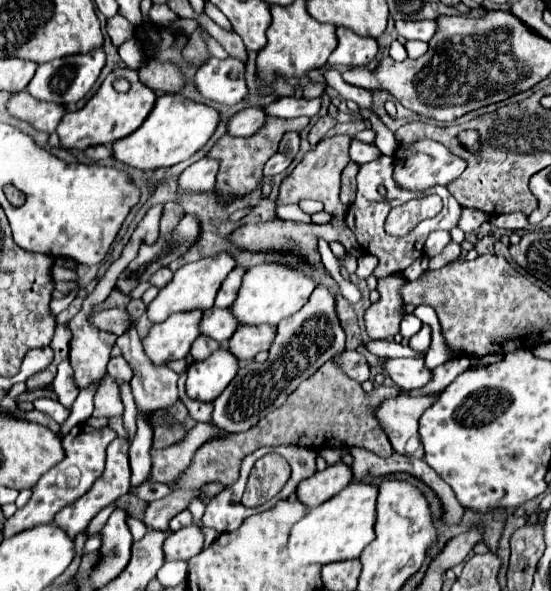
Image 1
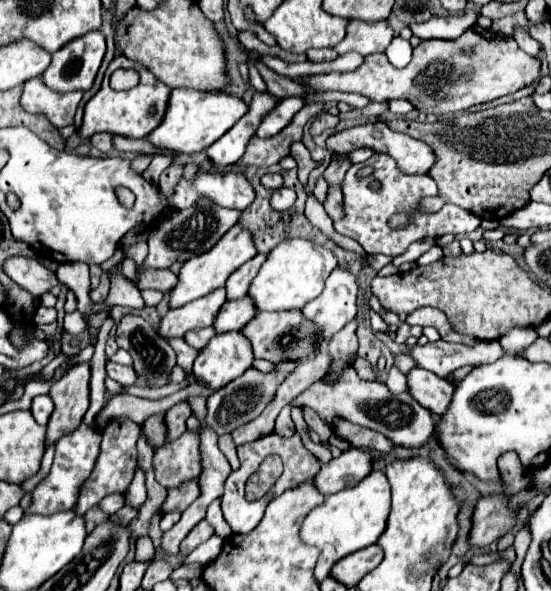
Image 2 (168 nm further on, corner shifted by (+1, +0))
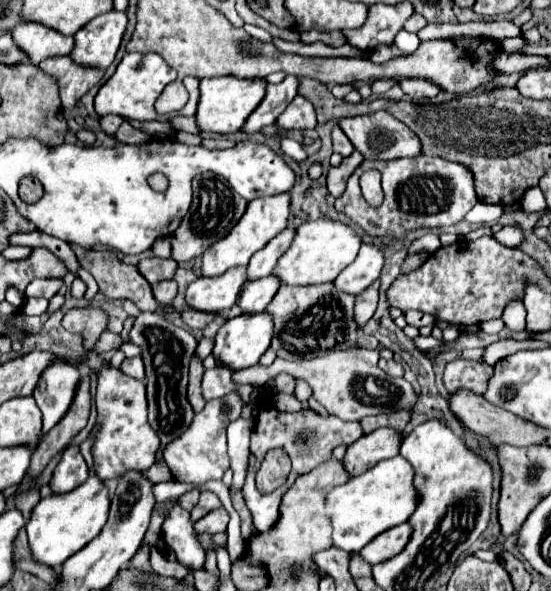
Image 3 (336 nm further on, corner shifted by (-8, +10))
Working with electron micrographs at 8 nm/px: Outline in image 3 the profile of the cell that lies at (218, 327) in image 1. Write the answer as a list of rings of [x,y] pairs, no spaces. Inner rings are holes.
[[[276,275],[248,281],[236,303],[244,313],[260,313],[268,307],[278,289],[280,289],[280,279]]]

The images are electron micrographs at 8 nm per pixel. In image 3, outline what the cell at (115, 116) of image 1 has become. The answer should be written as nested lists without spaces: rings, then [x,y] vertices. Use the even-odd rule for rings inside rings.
[[[126,53],[124,59],[120,61],[116,73],[100,87],[96,99],[94,99],[94,107],[96,107],[96,113],[100,117],[108,115],[108,113],[114,113],[114,115],[120,115],[124,119],[136,119],[136,121],[168,121],[170,117],[174,115],[194,115],[196,113],[196,105],[200,101],[200,89],[198,89],[198,79],[194,77],[184,77],[184,87],[188,89],[190,93],[190,99],[186,103],[186,107],[182,111],[176,111],[176,113],[168,113],[168,115],[158,115],[156,109],[154,109],[154,103],[156,99],[160,97],[162,89],[176,81],[176,71],[172,67],[166,65],[166,61],[156,55],[156,53]]]

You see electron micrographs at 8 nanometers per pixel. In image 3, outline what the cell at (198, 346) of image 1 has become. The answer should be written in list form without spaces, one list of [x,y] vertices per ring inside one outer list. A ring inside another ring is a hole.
[[[182,309],[180,311],[180,317],[182,321],[188,325],[188,327],[194,327],[194,329],[204,329],[210,321],[212,321],[212,313],[204,313],[204,311],[196,311],[196,309]]]

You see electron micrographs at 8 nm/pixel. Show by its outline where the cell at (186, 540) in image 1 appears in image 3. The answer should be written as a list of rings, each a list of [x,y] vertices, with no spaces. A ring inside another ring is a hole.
[[[218,507],[214,511],[210,511],[208,515],[204,515],[200,521],[196,521],[196,531],[198,533],[224,533],[226,525],[230,521],[230,515],[224,507]]]

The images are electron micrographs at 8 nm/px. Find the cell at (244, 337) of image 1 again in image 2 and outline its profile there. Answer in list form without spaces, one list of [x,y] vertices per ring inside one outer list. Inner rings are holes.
[[[259,311],[243,329],[243,337],[249,339],[253,345],[255,357],[267,359],[271,363],[287,361],[287,359],[297,359],[303,361],[309,355],[313,355],[317,339],[315,339],[315,325],[301,315],[301,311],[279,311],[279,313],[267,313]]]

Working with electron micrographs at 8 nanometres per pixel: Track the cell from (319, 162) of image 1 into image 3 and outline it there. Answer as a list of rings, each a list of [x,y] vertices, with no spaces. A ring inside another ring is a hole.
[[[376,111],[368,115],[358,115],[340,121],[342,131],[352,141],[356,151],[364,155],[364,159],[398,159],[398,157],[416,157],[420,155],[418,137],[398,119],[394,119],[388,111]]]

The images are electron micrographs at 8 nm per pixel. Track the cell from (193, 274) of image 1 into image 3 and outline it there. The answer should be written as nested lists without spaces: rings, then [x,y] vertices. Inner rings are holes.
[[[280,193],[272,197],[260,197],[252,199],[246,207],[246,213],[242,219],[234,225],[234,229],[214,245],[210,245],[202,257],[202,275],[204,277],[216,277],[228,271],[236,265],[248,265],[250,257],[260,251],[272,237],[276,237],[282,229],[286,229],[290,217],[290,193]]]

